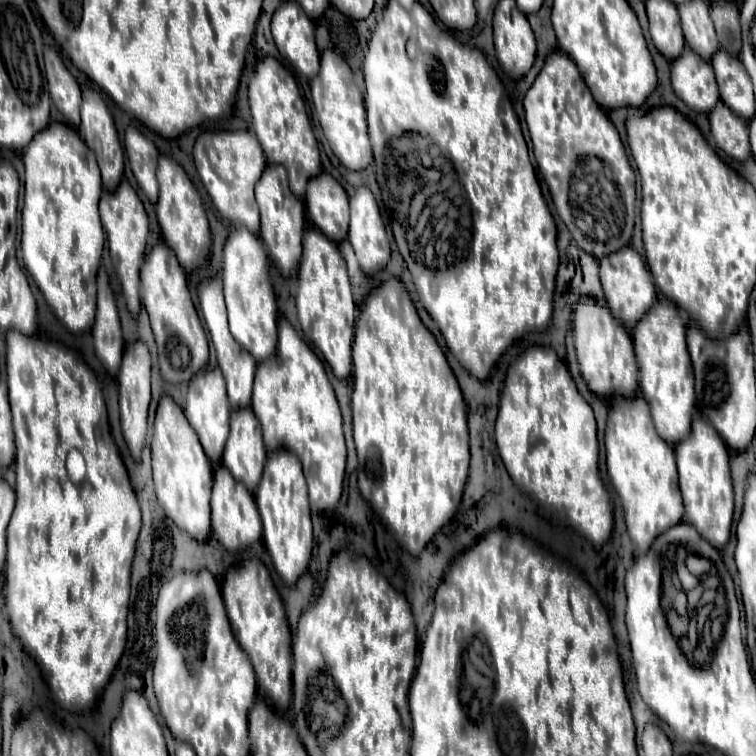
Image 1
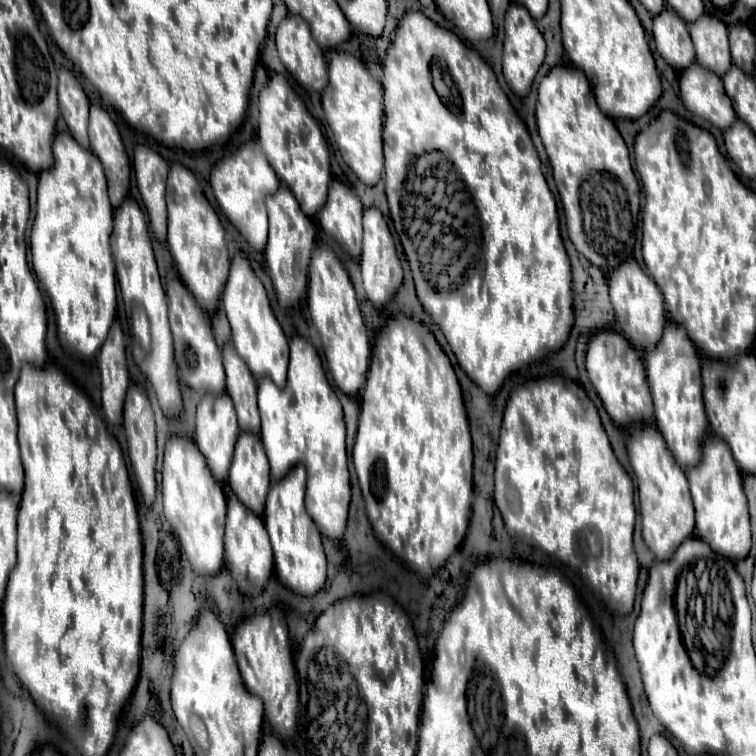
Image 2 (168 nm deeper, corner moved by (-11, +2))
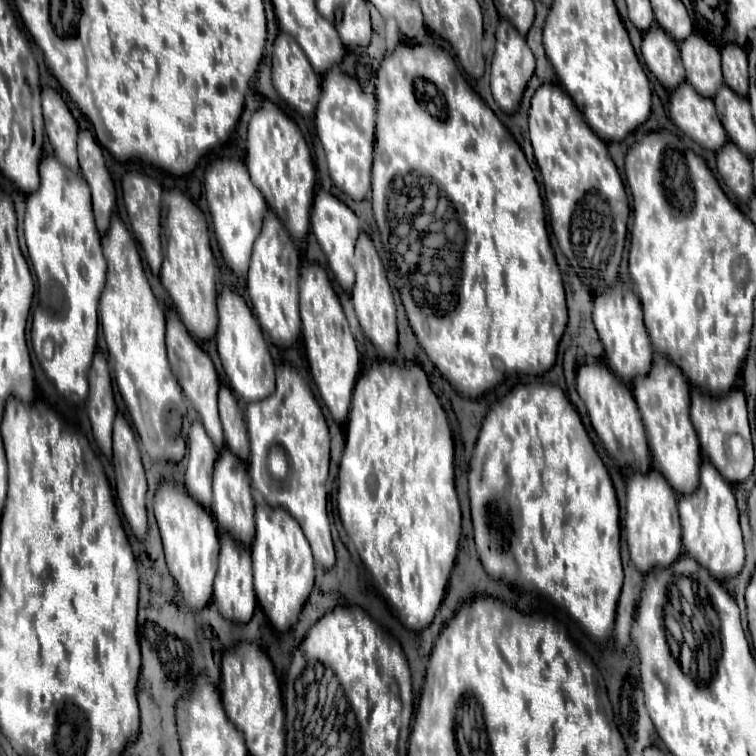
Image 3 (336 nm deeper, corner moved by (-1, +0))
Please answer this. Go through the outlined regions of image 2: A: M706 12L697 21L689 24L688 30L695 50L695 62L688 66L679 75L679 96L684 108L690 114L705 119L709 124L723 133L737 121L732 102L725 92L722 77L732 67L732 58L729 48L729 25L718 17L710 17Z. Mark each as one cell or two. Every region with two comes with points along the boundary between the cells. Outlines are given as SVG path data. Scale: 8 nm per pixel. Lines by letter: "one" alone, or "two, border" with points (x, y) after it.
A: two, border (695, 62), (710, 69), (720, 78)

